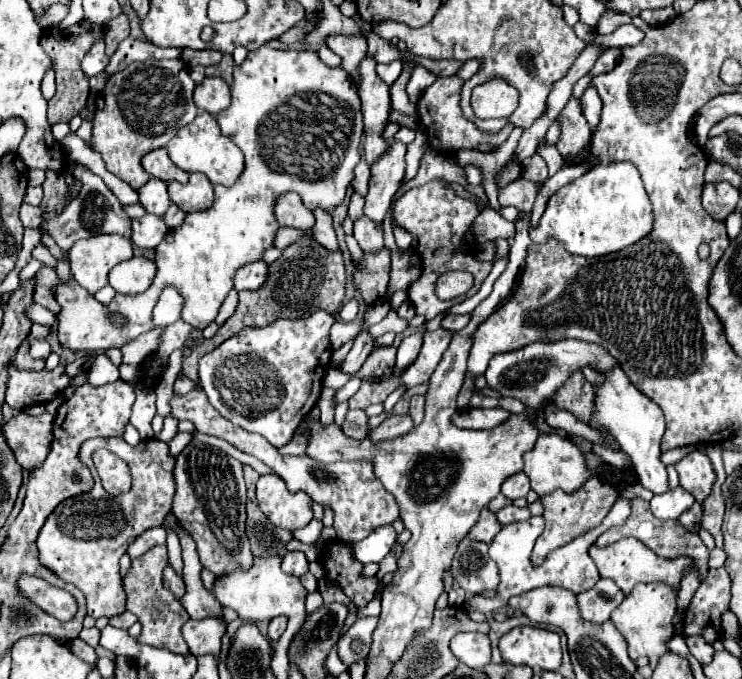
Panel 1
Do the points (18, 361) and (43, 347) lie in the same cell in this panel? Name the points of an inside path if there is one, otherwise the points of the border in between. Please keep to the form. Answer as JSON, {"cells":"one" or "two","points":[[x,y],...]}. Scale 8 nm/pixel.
{"cells":"two","points":[[30,343],[29,353],[31,354],[31,357],[38,360],[45,360]]}

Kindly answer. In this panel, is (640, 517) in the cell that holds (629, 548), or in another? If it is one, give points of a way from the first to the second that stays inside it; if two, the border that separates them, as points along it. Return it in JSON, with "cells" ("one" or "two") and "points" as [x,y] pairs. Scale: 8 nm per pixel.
{"cells":"two","points":[[595,544],[597,547],[603,548],[627,537],[636,537],[660,557],[665,557],[666,559],[690,557],[694,560],[694,564]]}

